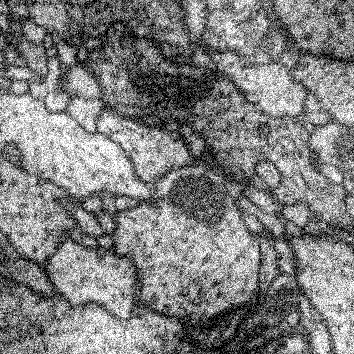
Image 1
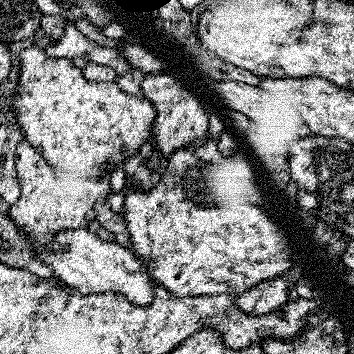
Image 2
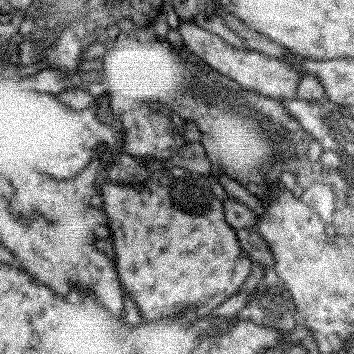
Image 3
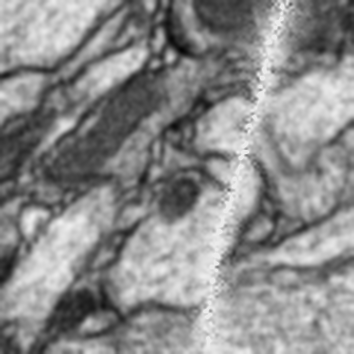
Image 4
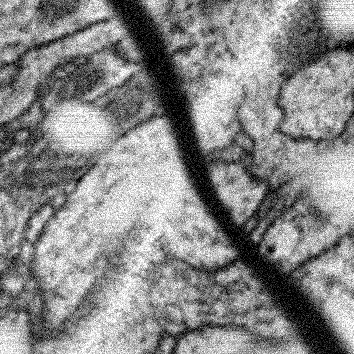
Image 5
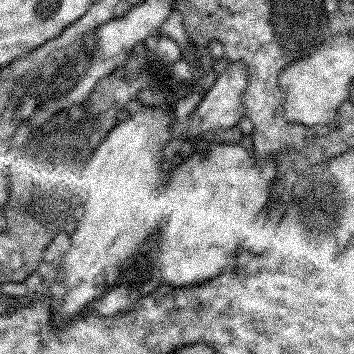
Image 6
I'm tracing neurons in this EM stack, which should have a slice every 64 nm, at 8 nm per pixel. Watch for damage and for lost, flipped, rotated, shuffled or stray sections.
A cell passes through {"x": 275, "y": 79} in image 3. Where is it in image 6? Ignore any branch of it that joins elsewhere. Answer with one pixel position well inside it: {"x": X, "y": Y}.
{"x": 119, "y": 34}

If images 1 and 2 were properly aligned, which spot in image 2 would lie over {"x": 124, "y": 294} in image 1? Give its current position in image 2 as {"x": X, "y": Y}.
{"x": 148, "y": 285}

